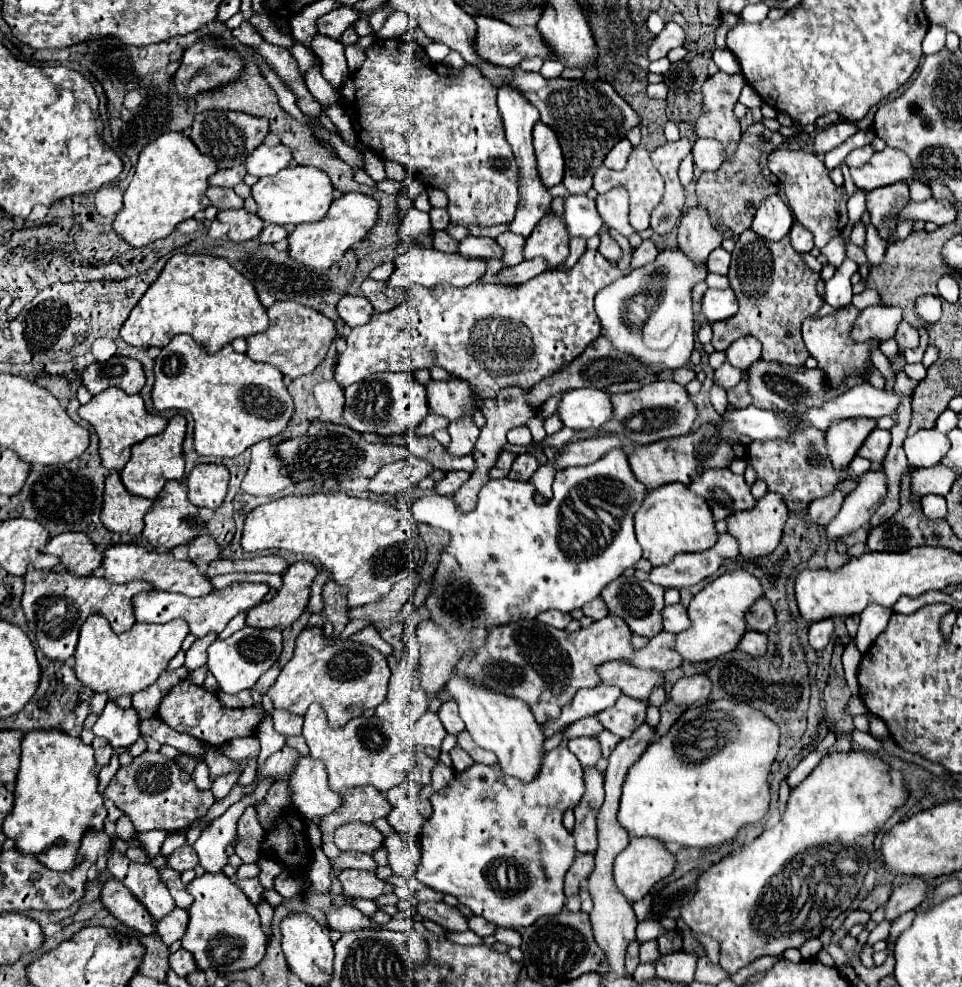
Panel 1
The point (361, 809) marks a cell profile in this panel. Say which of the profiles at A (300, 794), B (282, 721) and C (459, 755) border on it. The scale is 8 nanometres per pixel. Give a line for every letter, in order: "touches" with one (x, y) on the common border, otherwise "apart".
A: touches (336, 809)
B: apart
C: apart

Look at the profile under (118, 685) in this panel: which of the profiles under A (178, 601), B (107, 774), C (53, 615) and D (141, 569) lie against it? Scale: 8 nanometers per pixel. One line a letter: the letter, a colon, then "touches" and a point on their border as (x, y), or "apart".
A: touches (167, 621)
B: apart
C: touches (107, 621)
D: apart

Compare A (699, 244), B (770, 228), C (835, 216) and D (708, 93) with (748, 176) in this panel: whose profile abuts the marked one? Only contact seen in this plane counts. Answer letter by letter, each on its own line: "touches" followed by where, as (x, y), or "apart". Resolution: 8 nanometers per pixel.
A: touches (710, 219)
B: touches (759, 206)
C: touches (770, 169)
D: touches (736, 147)

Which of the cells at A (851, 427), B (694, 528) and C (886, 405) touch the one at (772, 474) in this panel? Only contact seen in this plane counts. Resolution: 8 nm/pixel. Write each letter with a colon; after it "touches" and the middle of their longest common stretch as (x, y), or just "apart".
A: touches (829, 456)
B: apart
C: touches (814, 426)

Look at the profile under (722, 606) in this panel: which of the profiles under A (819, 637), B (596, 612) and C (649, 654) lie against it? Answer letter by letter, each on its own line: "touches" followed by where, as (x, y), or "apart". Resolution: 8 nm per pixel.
A: apart
B: apart
C: touches (677, 651)

